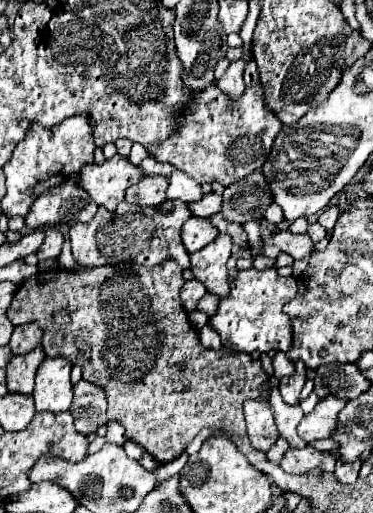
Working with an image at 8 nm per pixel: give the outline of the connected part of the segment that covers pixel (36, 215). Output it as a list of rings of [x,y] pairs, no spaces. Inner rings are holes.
[[[66,180],[50,188],[46,194],[38,196],[24,220],[32,230],[54,224],[74,226],[78,222],[90,222],[96,210],[98,206],[94,204],[94,200],[90,200],[86,190]]]

